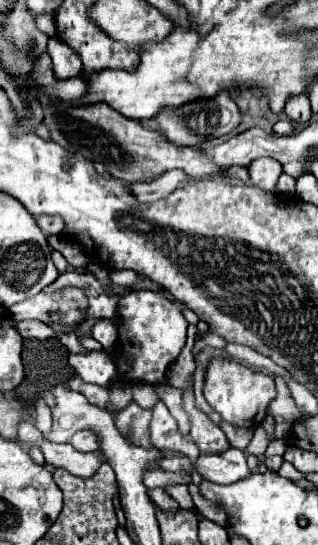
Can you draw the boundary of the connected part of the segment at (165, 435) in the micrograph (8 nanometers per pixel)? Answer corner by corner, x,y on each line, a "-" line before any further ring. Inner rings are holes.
157,401
157,405
152,408
151,441
157,449
173,449
187,455
193,463
199,457
199,449
195,447
195,443
191,443
191,437
181,437
177,423
169,415
163,401

